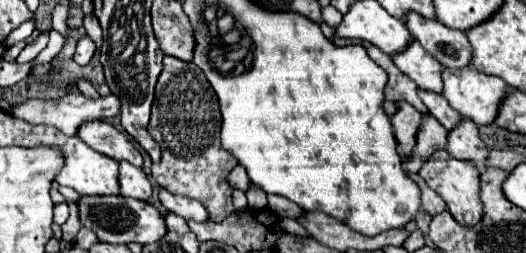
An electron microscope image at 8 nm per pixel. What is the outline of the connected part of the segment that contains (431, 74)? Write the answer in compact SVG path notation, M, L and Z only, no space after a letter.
M412 42L404 52L394 54L394 64L412 80L420 90L442 94L442 70L444 66L436 62L418 42Z

